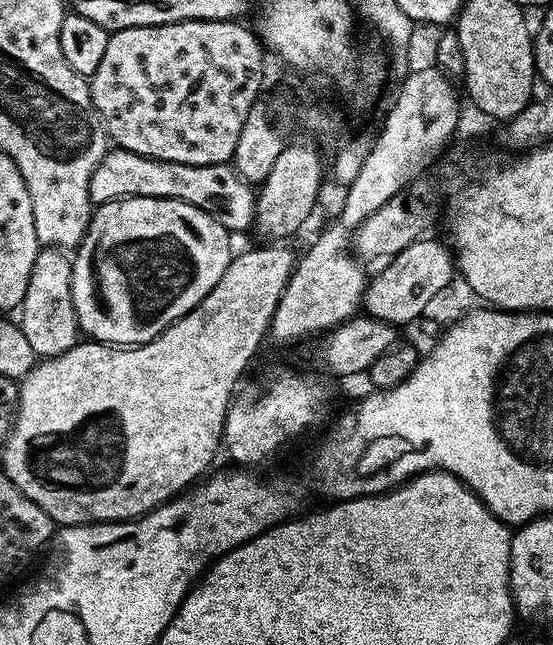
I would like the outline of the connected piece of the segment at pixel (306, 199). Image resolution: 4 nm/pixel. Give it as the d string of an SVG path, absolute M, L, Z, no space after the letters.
M285 143L282 154L274 158L270 174L266 174L264 183L259 185L254 232L261 236L261 241L283 241L288 238L284 236L294 235L311 218L316 208L316 199L320 196L320 183L324 180L324 164L320 161L319 152L321 149L315 143L312 144Z

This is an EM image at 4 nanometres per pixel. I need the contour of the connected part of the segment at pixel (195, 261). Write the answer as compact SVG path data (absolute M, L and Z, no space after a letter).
M125 196L123 200L111 200L108 204L99 205L92 213L92 221L82 238L80 247L75 249L74 255L71 257L73 306L77 312L77 322L80 324L81 333L101 344L119 344L121 346L145 344L158 338L158 334L162 334L162 330L166 330L171 324L181 320L187 312L194 310L198 306L198 302L202 302L202 298L206 298L206 294L210 294L210 290L214 290L214 286L218 286L218 278L222 278L222 274L226 274L226 266L232 261L234 255L231 239L233 240L233 237L228 229L221 226L210 213L181 200Z

